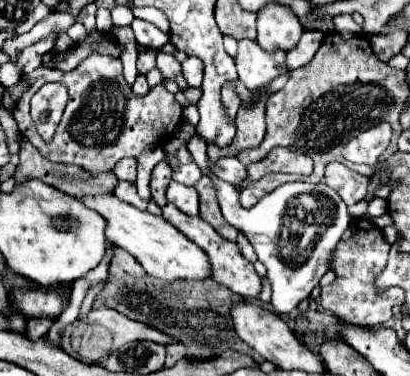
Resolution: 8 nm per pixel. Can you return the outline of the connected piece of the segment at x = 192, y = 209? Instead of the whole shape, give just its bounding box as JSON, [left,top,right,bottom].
[166,181,198,215]

